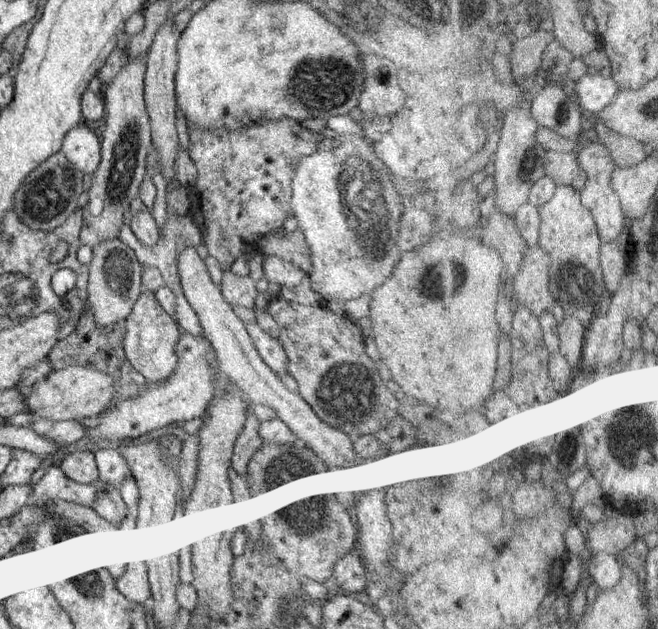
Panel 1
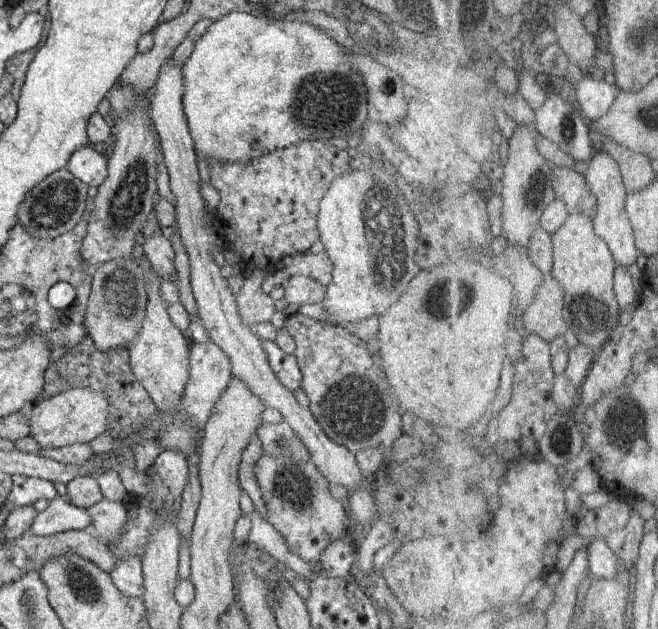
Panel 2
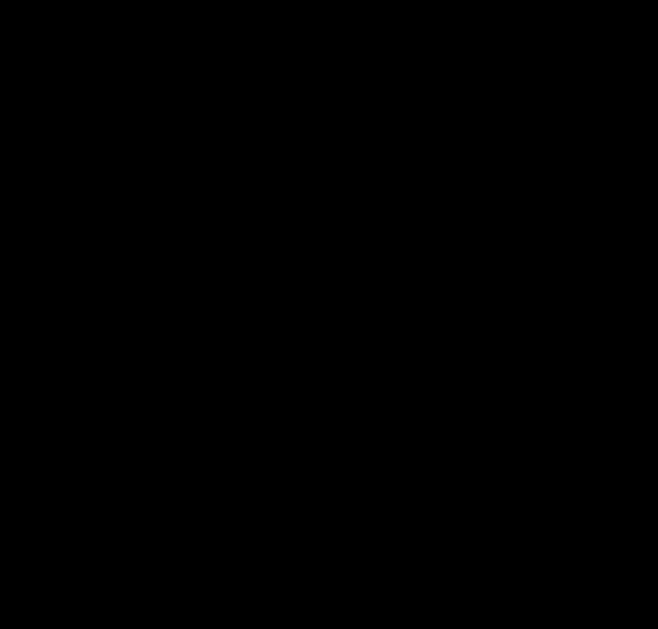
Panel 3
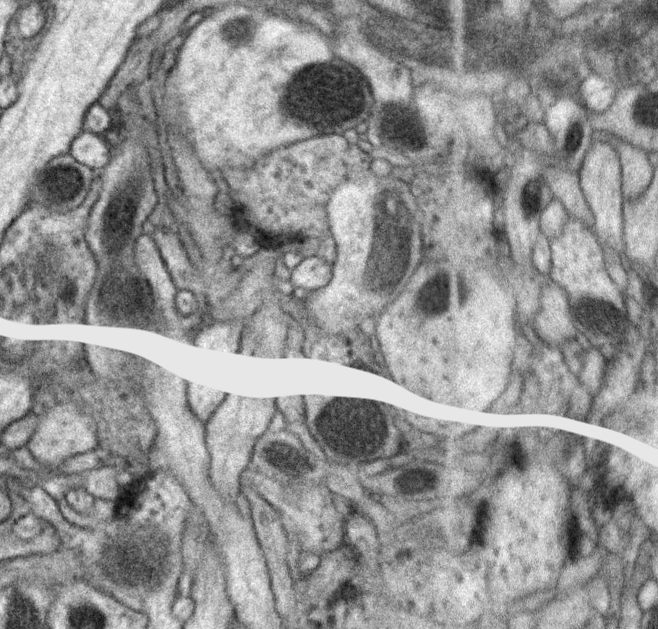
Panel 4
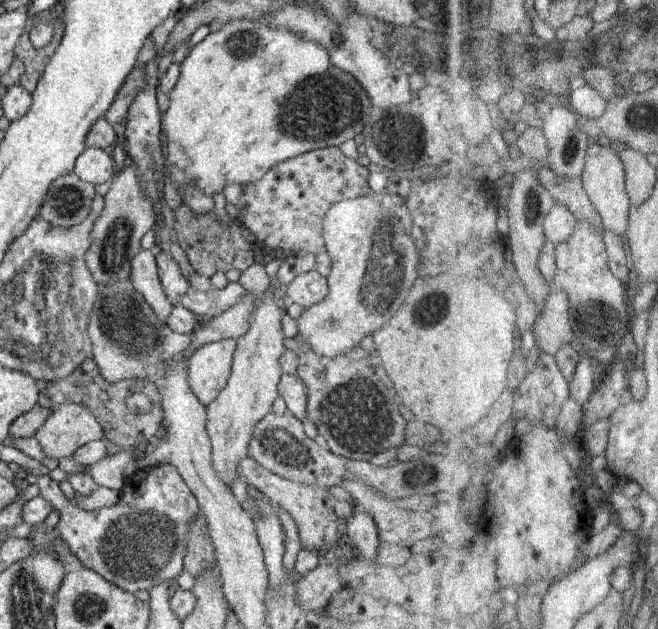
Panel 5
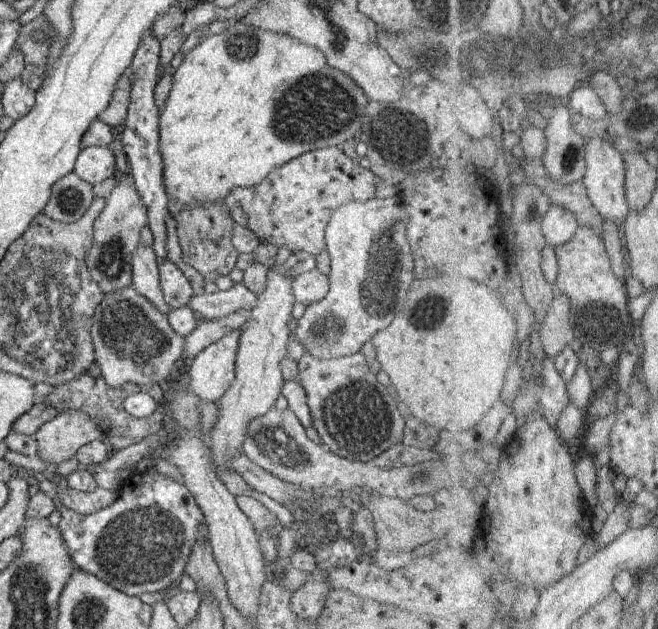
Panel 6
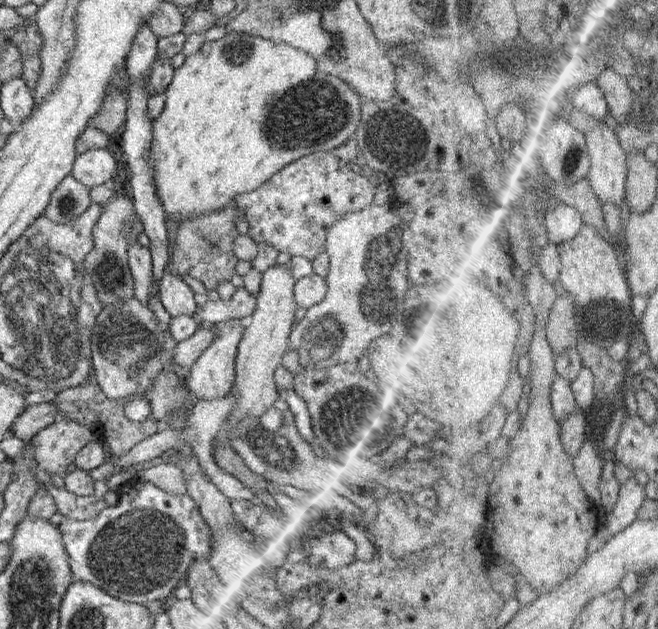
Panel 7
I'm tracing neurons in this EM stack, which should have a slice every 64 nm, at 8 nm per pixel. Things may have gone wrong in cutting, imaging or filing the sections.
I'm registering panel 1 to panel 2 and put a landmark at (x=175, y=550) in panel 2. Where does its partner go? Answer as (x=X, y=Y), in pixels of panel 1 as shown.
(x=178, y=557)

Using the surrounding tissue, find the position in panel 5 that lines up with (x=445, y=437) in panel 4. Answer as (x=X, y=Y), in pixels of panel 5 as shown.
(x=449, y=429)

